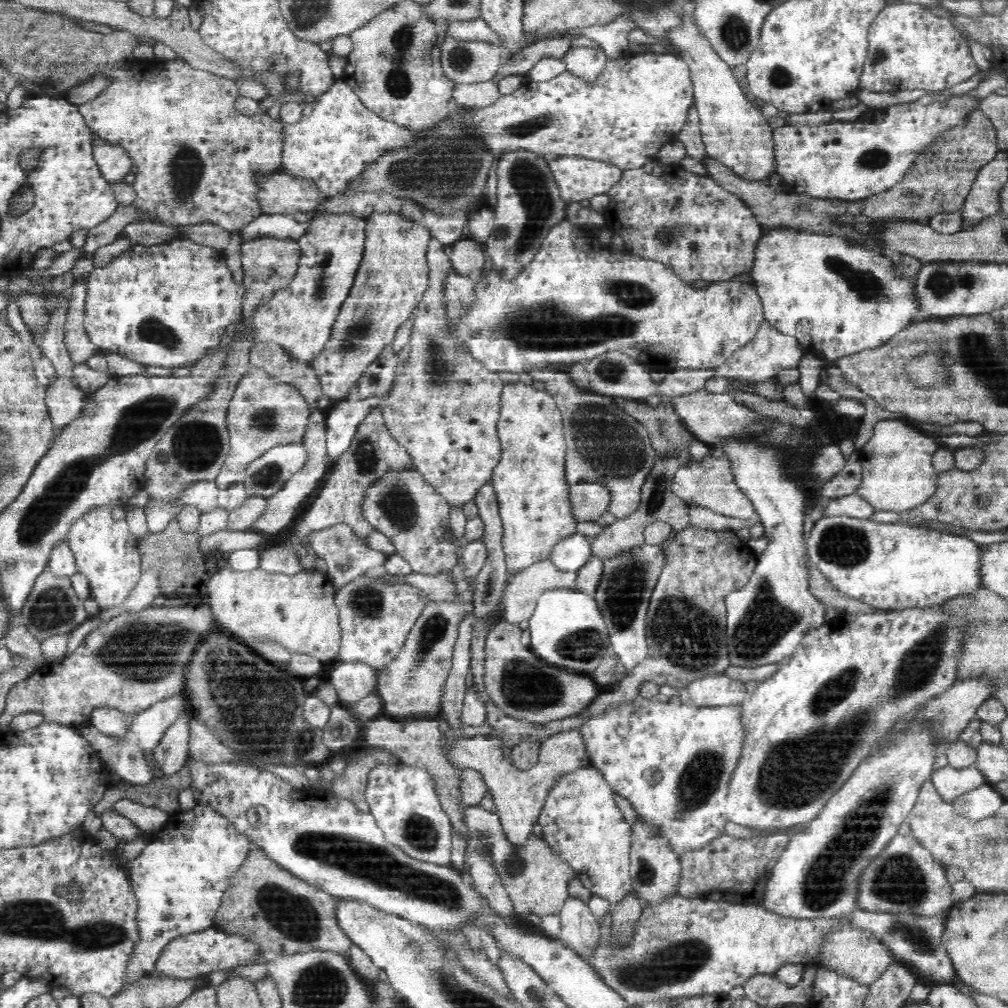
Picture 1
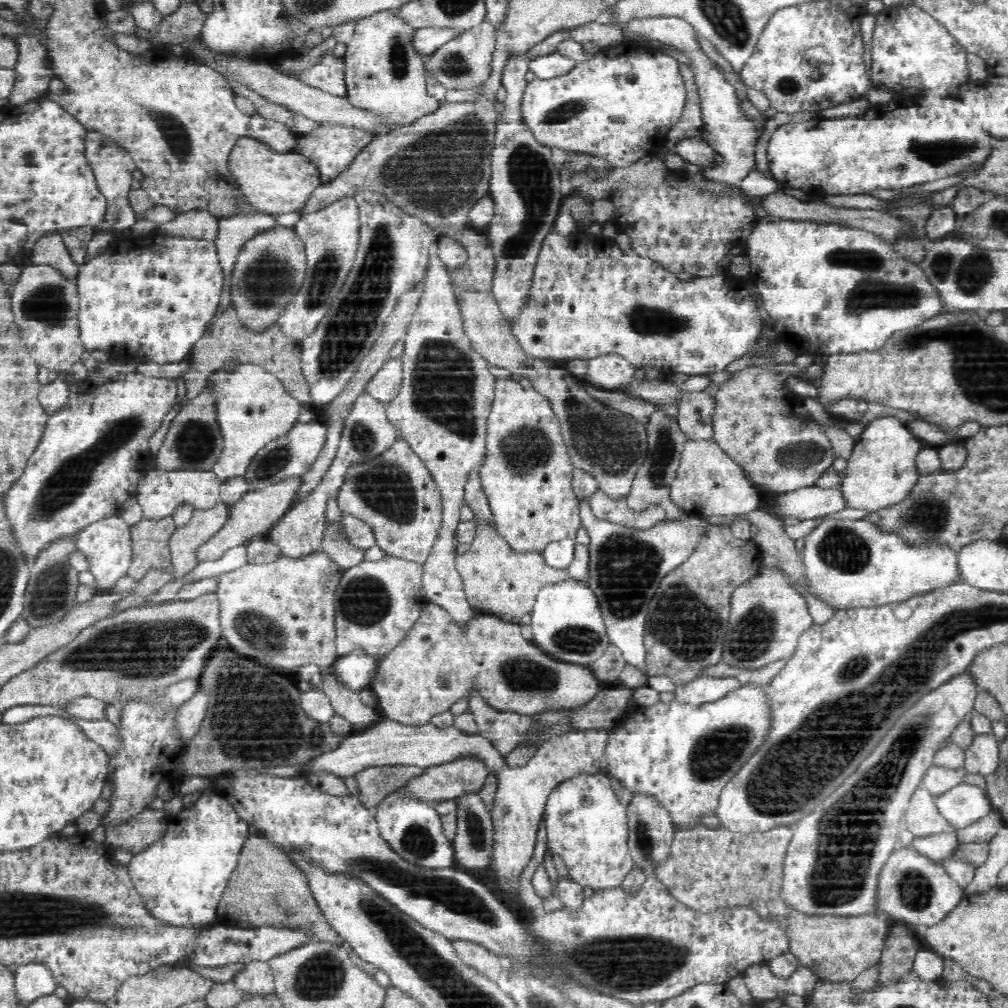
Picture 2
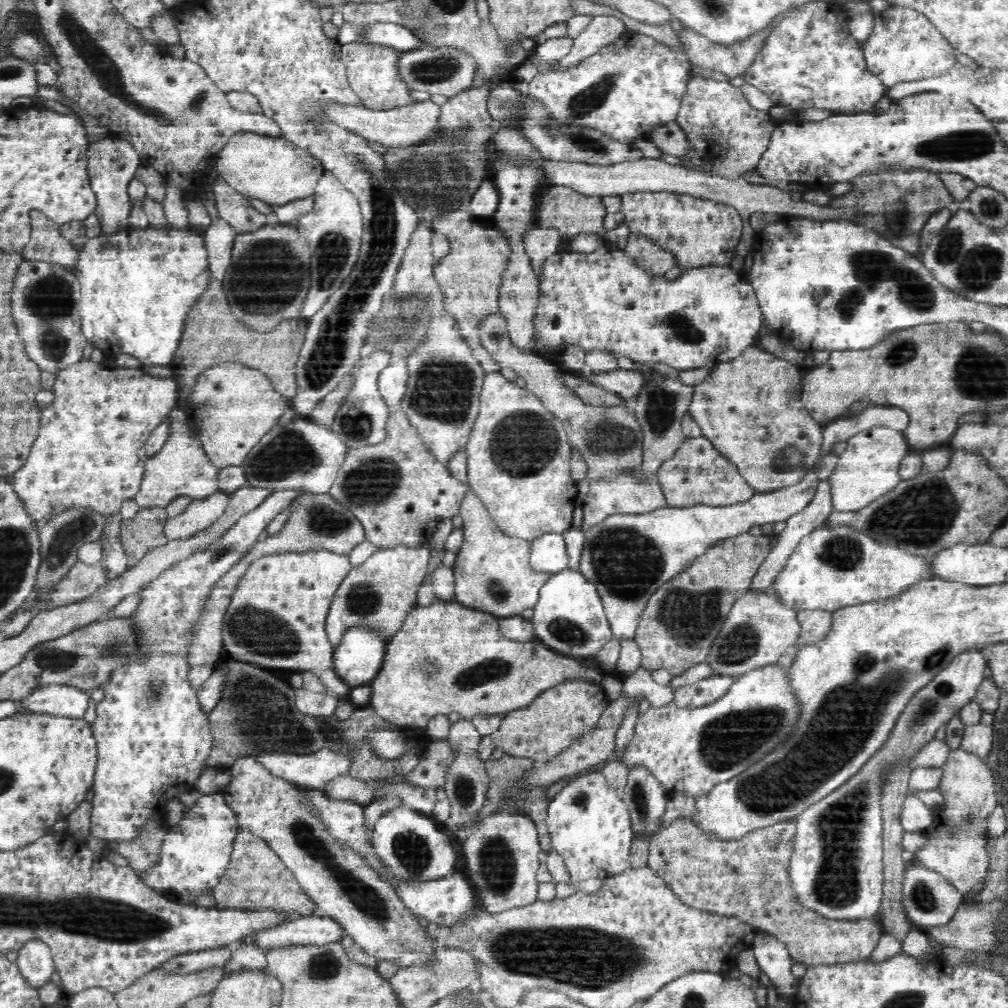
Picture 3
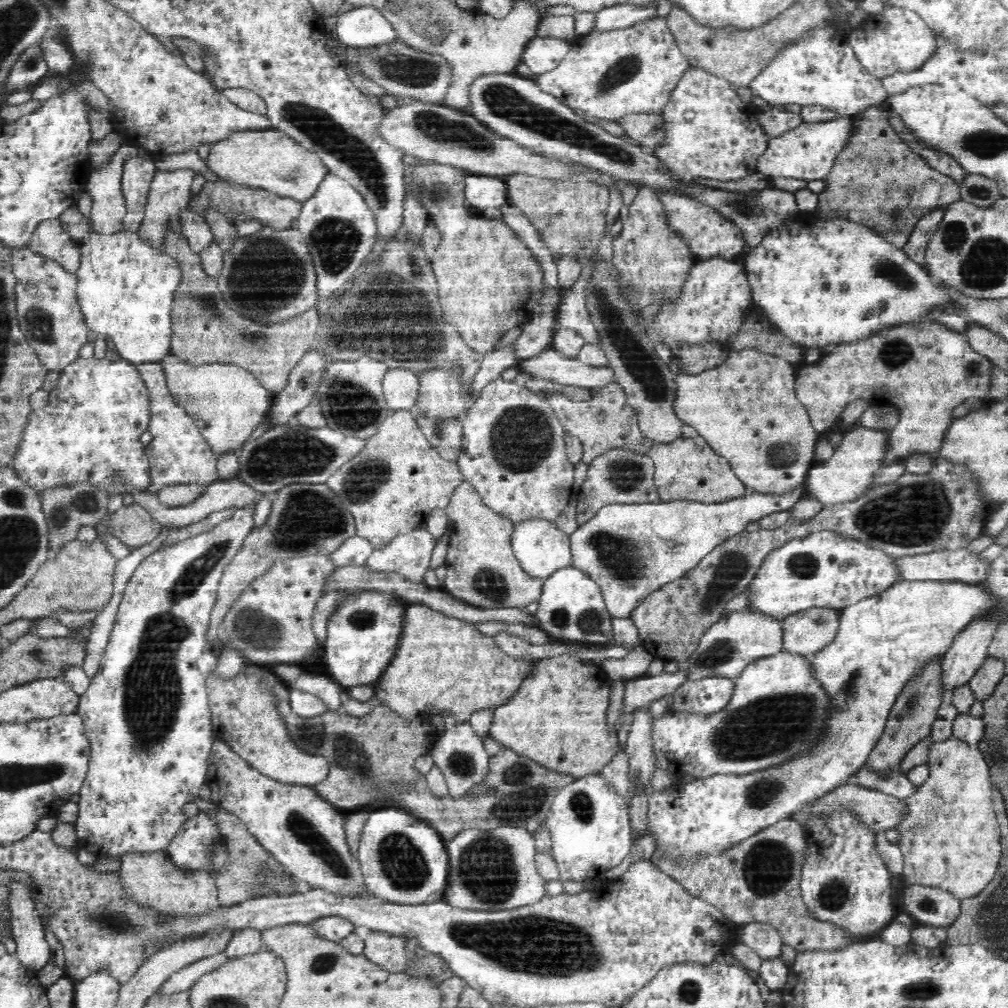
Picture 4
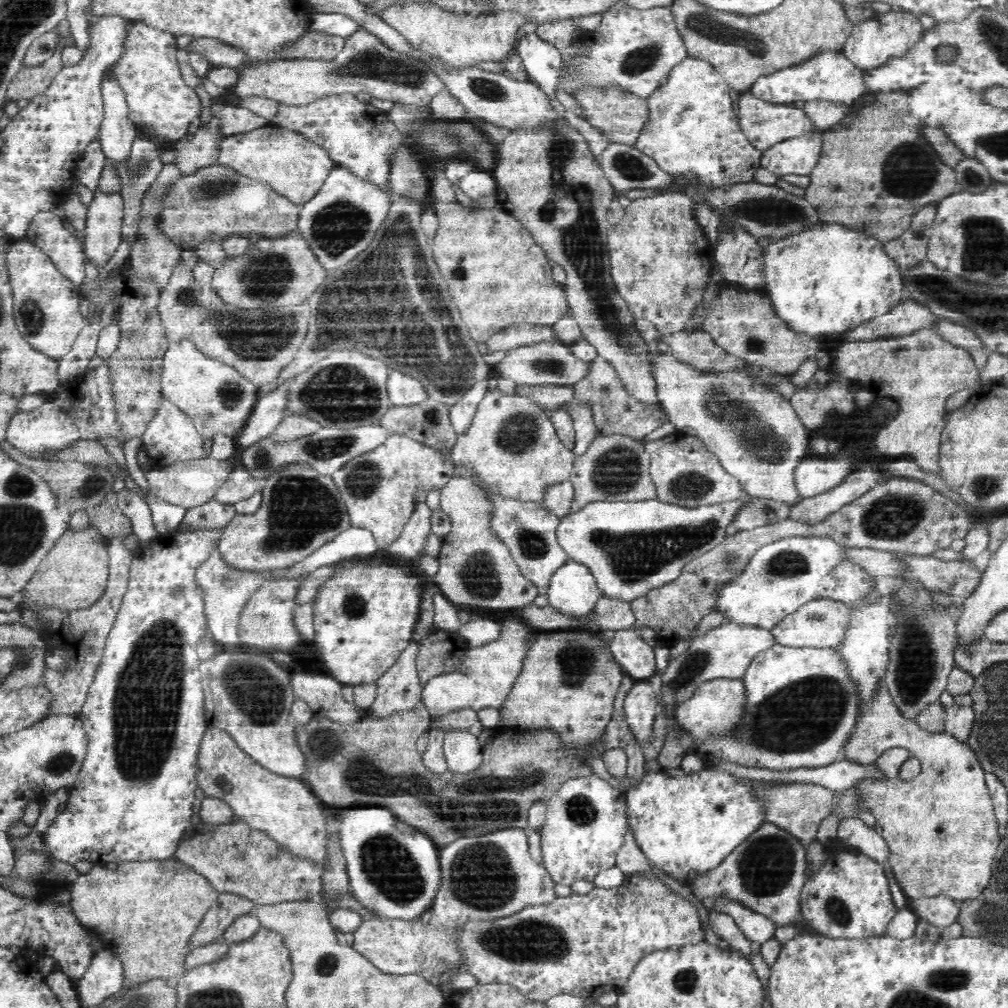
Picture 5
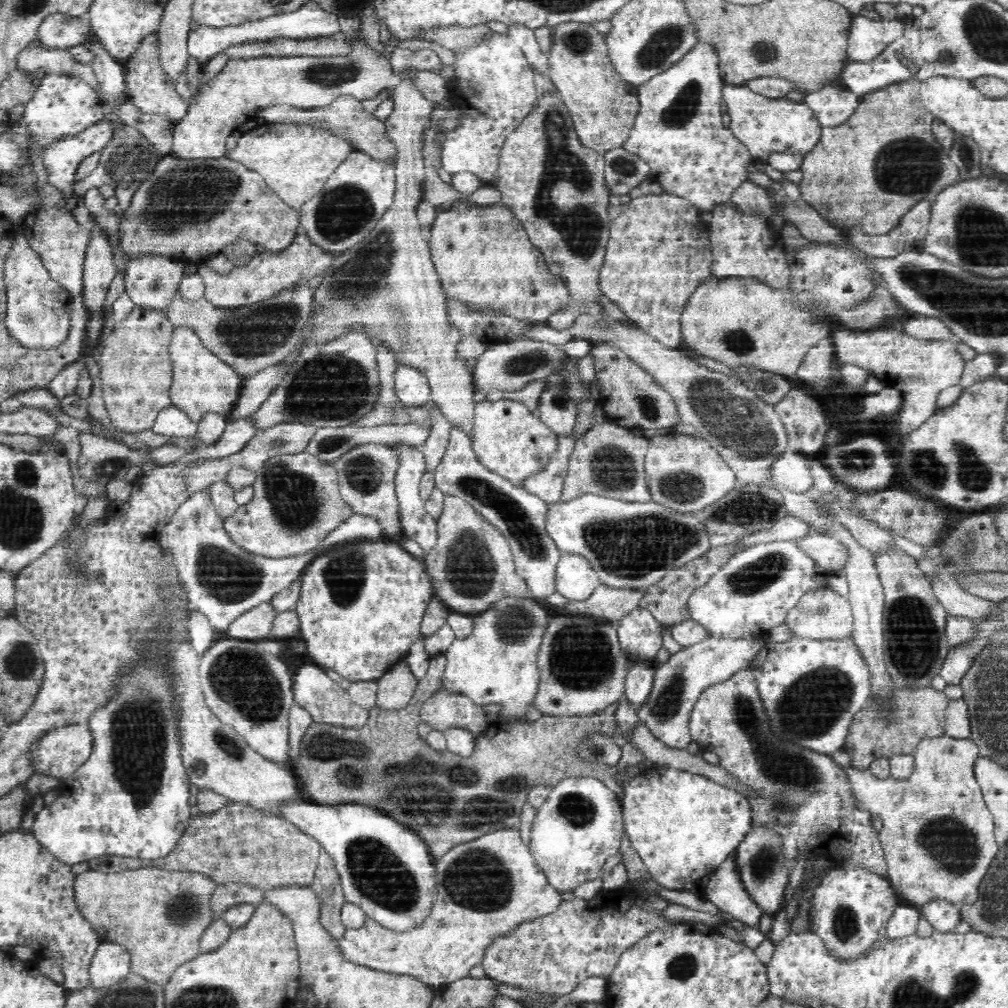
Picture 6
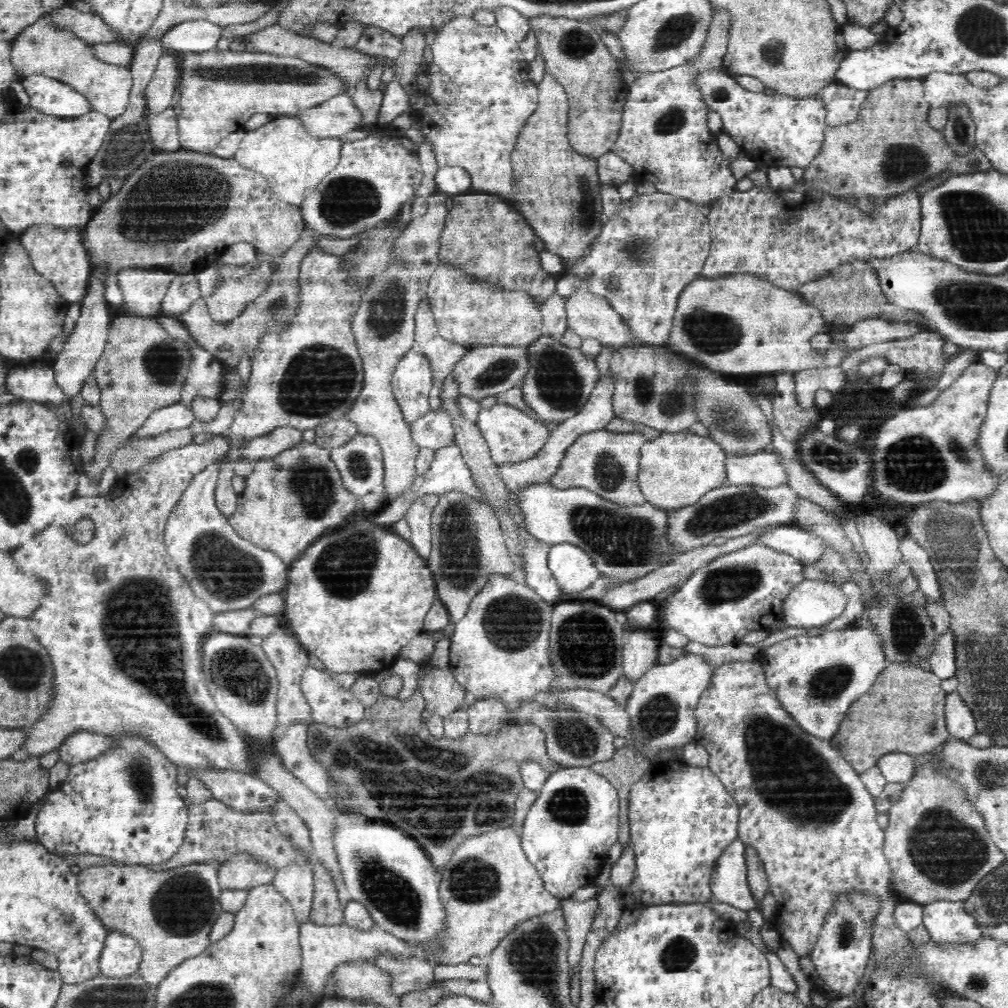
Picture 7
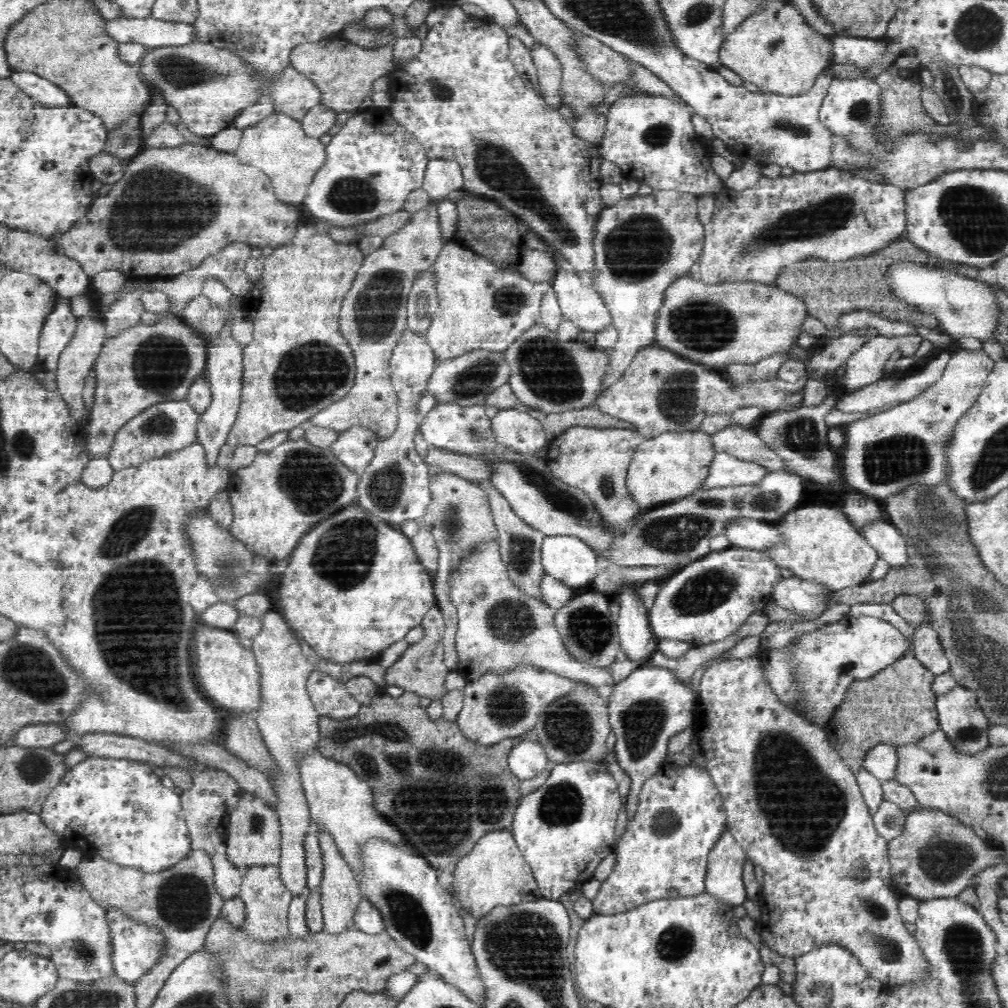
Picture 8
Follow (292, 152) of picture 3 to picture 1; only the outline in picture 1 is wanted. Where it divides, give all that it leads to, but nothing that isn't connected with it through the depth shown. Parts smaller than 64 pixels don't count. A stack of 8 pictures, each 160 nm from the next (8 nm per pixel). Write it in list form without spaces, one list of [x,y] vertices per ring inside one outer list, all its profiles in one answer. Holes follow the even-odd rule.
[[[276,174],[267,178],[263,188],[262,207],[265,214],[293,215],[295,212],[308,212],[316,208],[324,198],[317,194],[312,183],[296,182],[288,175]]]

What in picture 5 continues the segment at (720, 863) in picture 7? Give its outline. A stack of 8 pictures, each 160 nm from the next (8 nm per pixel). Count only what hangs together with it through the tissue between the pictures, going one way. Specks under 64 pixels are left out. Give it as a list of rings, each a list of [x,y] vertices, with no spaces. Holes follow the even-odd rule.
[[[715,902],[715,908],[720,913],[729,914],[735,920],[738,928],[742,931],[742,936],[748,942],[766,944],[775,938],[777,926],[769,917],[744,910],[744,907],[736,906],[736,903]]]

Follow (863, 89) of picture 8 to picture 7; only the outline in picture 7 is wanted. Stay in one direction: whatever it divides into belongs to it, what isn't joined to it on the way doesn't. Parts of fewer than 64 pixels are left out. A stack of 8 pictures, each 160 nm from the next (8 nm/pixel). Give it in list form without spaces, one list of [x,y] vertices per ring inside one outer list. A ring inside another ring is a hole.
[[[834,82],[820,91],[821,102],[824,103],[825,123],[836,127],[848,124],[860,116],[860,108],[868,98],[868,91],[857,91],[846,87],[844,83]]]

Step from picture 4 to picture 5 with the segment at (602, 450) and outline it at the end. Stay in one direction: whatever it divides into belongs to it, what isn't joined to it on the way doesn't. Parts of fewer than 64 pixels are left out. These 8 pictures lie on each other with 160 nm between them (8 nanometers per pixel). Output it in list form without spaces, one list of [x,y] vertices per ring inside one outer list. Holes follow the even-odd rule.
[[[600,356],[592,363],[592,374],[582,379],[575,387],[576,396],[571,403],[563,407],[564,412],[571,417],[571,412],[578,407],[588,410],[588,416],[592,419],[593,430],[596,433],[594,439],[616,435],[644,442],[648,440],[647,436],[656,430],[656,418],[652,418],[652,415],[644,410],[644,406],[628,395],[614,367]]]

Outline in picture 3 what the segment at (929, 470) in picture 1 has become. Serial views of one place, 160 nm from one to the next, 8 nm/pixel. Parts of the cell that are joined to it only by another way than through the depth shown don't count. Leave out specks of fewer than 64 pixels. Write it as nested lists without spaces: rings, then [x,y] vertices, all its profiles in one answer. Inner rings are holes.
[[[872,426],[847,440],[847,447],[839,457],[836,472],[830,476],[835,511],[860,512],[888,496],[904,482],[900,465],[912,452],[904,431],[891,426]]]

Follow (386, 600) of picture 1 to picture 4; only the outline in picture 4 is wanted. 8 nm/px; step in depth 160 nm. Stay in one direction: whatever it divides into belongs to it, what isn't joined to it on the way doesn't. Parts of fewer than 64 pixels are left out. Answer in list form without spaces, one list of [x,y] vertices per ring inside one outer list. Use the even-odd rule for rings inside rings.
[[[427,524],[420,526],[419,531],[410,535],[398,536],[384,547],[375,548],[363,565],[370,573],[386,573],[386,575],[402,575],[404,580],[412,584],[423,582],[424,574],[431,568],[431,556],[435,548],[435,540],[427,530]],[[356,588],[328,590],[326,596],[320,599],[313,621],[316,634],[320,640],[325,641],[328,638],[329,622],[334,618],[334,614],[338,610],[342,610],[348,602],[356,602],[360,597],[360,590]]]

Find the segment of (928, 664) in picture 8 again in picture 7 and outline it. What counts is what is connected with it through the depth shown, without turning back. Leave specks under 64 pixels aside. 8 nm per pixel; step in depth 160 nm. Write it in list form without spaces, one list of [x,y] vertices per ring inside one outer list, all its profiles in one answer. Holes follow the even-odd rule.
[[[952,631],[945,632],[933,640],[931,646],[931,655],[928,662],[931,671],[940,678],[952,678],[955,676],[955,644],[954,633]]]

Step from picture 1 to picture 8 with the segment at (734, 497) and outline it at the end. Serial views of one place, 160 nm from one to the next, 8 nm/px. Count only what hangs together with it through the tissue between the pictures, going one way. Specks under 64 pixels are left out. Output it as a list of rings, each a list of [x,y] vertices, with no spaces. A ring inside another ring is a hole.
[[[694,430],[688,432],[663,432],[639,444],[628,468],[628,492],[640,506],[640,512],[686,499],[700,490],[711,476],[711,464],[715,458],[714,441],[708,433]]]

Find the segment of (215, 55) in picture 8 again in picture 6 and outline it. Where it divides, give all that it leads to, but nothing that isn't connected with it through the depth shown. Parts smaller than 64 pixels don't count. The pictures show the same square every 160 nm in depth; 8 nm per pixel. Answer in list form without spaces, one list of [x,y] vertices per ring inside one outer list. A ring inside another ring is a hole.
[[[342,12],[338,15],[341,32],[352,44],[349,56],[260,56],[229,60],[202,89],[200,89],[187,114],[175,124],[172,140],[173,158],[219,159],[225,156],[226,141],[235,134],[236,128],[246,120],[257,116],[260,108],[272,105],[290,105],[301,109],[319,109],[328,106],[342,94],[352,94],[358,100],[375,98],[380,90],[398,88],[402,80],[409,78],[424,98],[439,102],[448,95],[447,79],[436,71],[394,71],[378,52],[360,42],[358,28],[362,23],[357,15]]]

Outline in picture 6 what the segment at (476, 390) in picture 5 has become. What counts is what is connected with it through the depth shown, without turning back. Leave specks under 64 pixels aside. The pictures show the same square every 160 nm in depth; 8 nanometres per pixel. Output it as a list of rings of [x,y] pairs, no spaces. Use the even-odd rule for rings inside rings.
[[[452,425],[446,451],[437,466],[433,474],[435,487],[445,496],[466,501],[486,521],[500,530],[513,554],[516,572],[527,582],[533,598],[542,601],[546,596],[554,594],[555,570],[562,552],[552,538],[548,537],[546,519],[551,506],[538,496],[517,488],[502,476],[488,471],[475,454],[470,435],[460,425]]]

